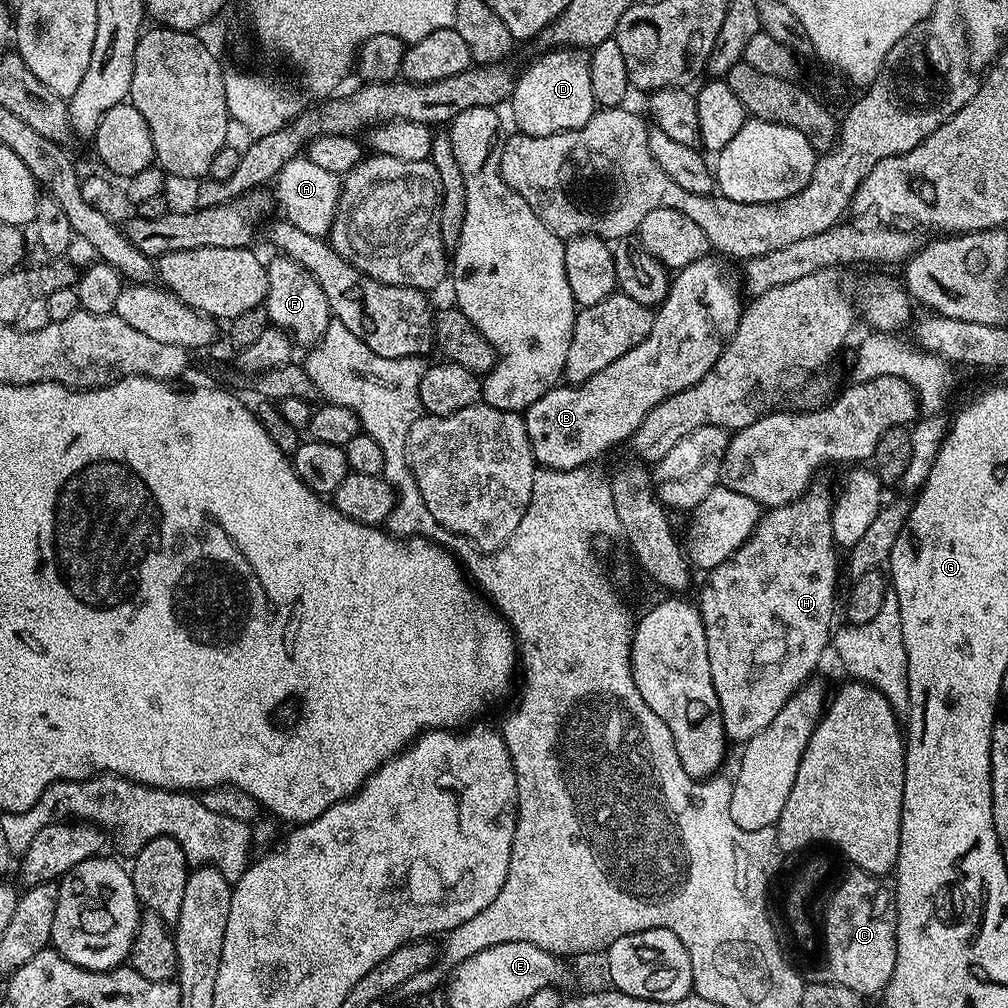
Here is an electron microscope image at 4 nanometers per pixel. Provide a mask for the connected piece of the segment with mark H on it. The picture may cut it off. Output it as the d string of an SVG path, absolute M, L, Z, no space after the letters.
M809 490L781 508L767 509L757 522L756 529L752 531L752 537L736 551L726 562L707 573L708 585L700 592L698 607L700 617L706 630L706 650L710 658L710 678L714 678L714 694L718 694L718 706L724 723L724 734L729 741L745 740L751 742L756 739L759 732L764 732L766 726L774 722L774 718L780 716L782 706L792 697L796 691L809 679L808 676L816 668L816 663L824 656L824 648L829 647L830 633L833 631L832 624L832 602L836 598L836 553L838 547L835 538L831 534L831 510L833 497L824 492Z

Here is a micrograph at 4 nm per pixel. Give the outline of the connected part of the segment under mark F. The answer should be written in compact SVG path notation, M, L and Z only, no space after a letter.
M276 254L273 257L273 260L269 259L266 264L268 296L264 299L263 307L268 309L268 319L275 327L291 336L293 345L315 346L333 319L332 311L328 309L326 302L326 294L322 294L322 286L318 286L310 270L298 266L298 262L294 262L289 256Z

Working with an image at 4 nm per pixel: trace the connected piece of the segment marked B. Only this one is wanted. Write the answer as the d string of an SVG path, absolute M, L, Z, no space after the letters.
M709 254L679 269L671 277L668 297L655 309L650 334L642 338L634 350L626 350L622 358L614 358L610 366L602 366L602 370L598 370L598 374L586 382L551 388L525 409L523 418L526 430L534 459L541 467L568 471L589 465L592 459L614 444L627 441L641 425L643 418L646 418L646 414L658 406L658 402L666 402L666 398L694 386L694 382L698 382L702 374L714 366L714 362L718 362L728 339L738 326L742 311L742 292L737 277L735 280L723 263L723 259Z

